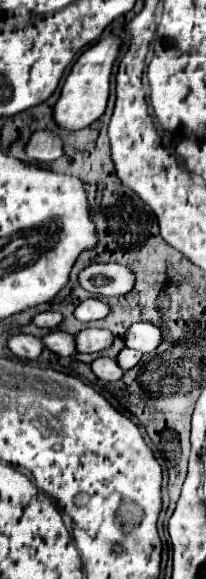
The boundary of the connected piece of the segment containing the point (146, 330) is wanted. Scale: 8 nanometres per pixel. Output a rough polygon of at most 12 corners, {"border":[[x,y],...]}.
{"border":[[150,322],[126,330],[128,348],[148,354],[162,342],[162,332]]}

